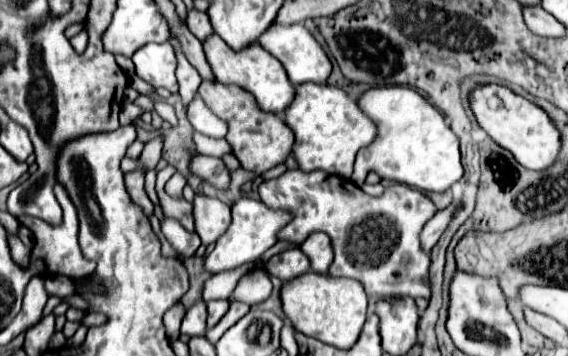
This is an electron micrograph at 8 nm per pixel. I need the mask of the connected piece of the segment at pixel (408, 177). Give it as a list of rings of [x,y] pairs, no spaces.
[[[373,87],[363,93],[359,107],[365,115],[369,115],[375,125],[377,125],[377,139],[369,147],[363,147],[357,153],[355,159],[355,169],[351,175],[351,181],[355,185],[363,185],[365,177],[369,171],[375,171],[381,179],[391,179],[405,183],[409,187],[421,189],[421,191],[437,191],[443,193],[453,187],[463,177],[463,165],[461,165],[461,155],[459,155],[459,137],[453,133],[453,129],[445,123],[443,115],[415,89],[409,87]]]

